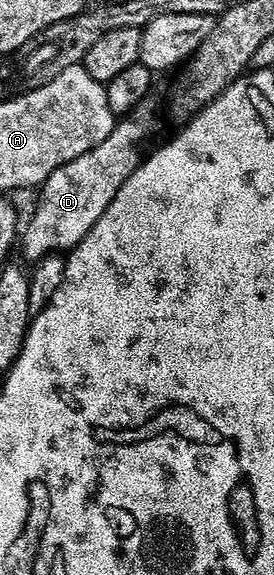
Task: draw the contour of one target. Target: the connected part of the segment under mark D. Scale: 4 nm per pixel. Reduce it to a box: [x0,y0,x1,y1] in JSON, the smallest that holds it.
[21,101,159,264]

